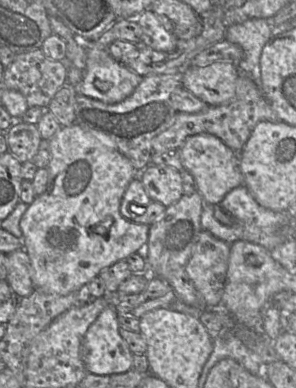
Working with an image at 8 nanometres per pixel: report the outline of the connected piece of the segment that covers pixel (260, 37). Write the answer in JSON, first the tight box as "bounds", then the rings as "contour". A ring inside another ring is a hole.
{"bounds":[225,17,274,84],"contour":[[[272,17],[248,19],[227,29],[225,40],[238,44],[243,50],[243,57],[237,63],[240,73],[249,76],[257,84],[262,49],[274,36]]]}

